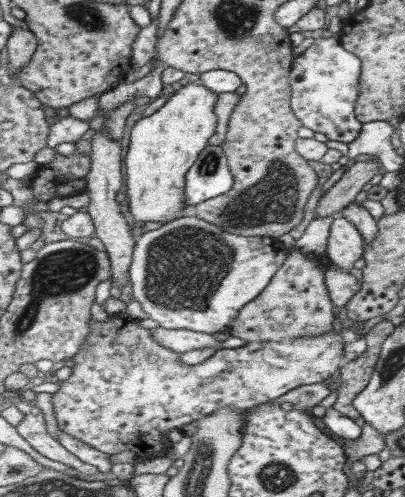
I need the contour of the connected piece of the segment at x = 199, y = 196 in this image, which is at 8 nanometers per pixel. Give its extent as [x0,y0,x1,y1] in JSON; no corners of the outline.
[183,144,232,211]

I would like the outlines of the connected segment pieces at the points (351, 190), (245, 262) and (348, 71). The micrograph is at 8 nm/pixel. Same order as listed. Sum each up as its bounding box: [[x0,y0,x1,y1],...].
[[315,156,383,218],[128,212,289,335],[290,36,363,145]]

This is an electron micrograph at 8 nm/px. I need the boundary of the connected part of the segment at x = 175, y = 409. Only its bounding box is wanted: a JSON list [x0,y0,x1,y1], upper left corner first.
[52,315,346,460]

